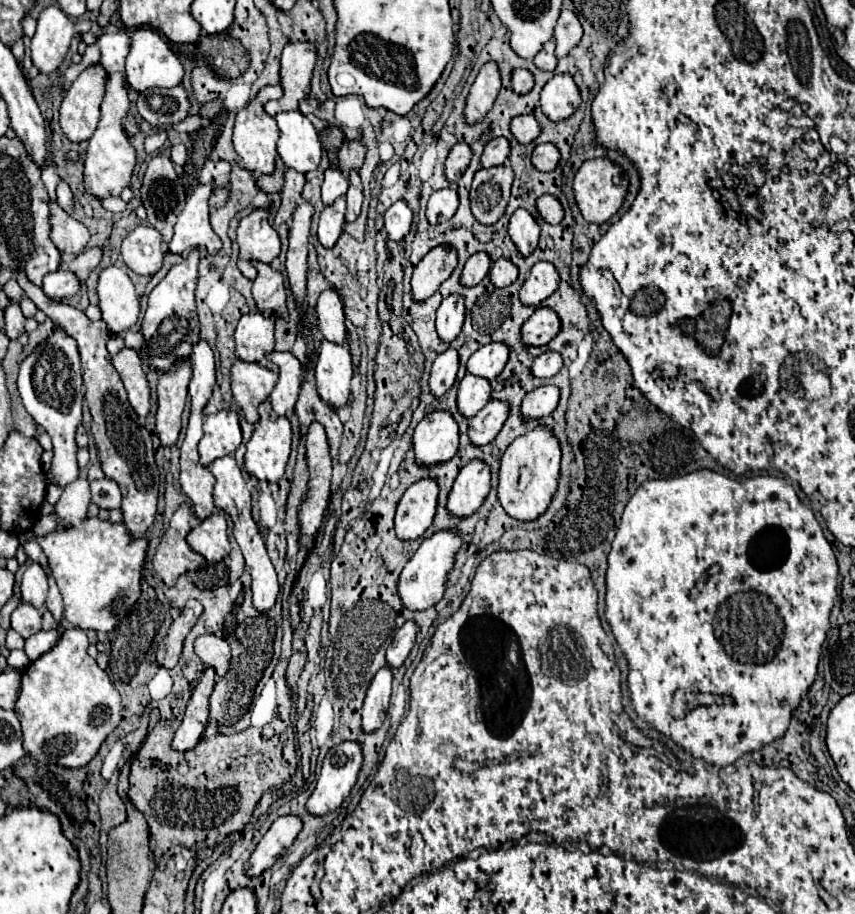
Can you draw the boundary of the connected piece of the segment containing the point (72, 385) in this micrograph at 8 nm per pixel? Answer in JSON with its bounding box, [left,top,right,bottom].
[18,326,84,486]

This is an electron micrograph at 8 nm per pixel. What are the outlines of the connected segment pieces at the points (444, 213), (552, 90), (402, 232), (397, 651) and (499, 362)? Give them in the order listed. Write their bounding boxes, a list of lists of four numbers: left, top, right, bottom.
[[426,188,458,224],[540,74,582,120],[384,200,412,242],[386,620,418,668],[468,342,510,380]]

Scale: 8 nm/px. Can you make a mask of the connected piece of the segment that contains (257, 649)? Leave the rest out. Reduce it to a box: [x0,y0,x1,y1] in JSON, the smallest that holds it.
[210,614,276,724]

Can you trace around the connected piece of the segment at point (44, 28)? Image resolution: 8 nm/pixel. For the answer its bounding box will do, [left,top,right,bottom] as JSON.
[30,6,90,74]

